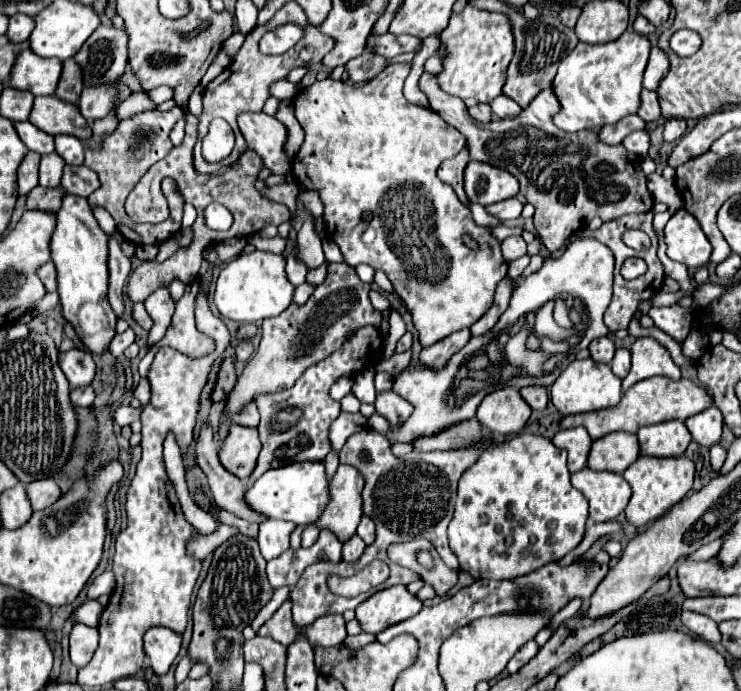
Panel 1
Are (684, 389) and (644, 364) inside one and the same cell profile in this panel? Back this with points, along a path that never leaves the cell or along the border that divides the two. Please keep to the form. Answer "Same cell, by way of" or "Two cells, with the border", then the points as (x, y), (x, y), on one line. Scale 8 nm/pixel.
Two cells, with the border (623, 392), (626, 392), (638, 381), (655, 376), (664, 376), (673, 380), (680, 380), (681, 378)

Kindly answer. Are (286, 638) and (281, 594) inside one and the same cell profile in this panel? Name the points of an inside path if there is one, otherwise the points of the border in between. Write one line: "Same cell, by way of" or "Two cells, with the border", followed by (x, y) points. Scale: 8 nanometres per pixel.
Two cells, with the border (258, 632), (260, 627), (278, 611), (282, 603), (289, 599)

